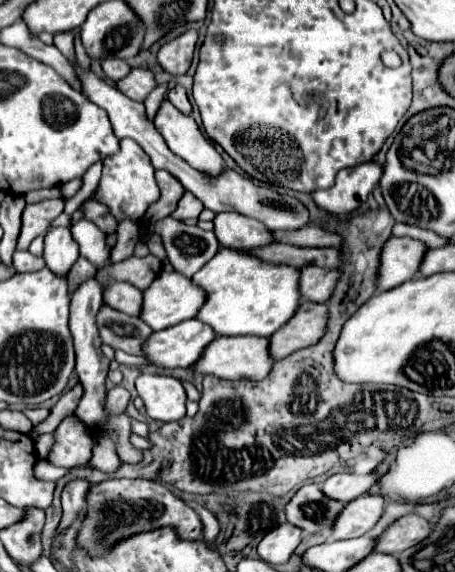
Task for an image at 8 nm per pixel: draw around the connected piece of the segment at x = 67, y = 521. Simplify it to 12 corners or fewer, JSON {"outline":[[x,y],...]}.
{"outline":[[73,480],[61,494],[63,518],[65,532],[85,510],[89,484]]}

